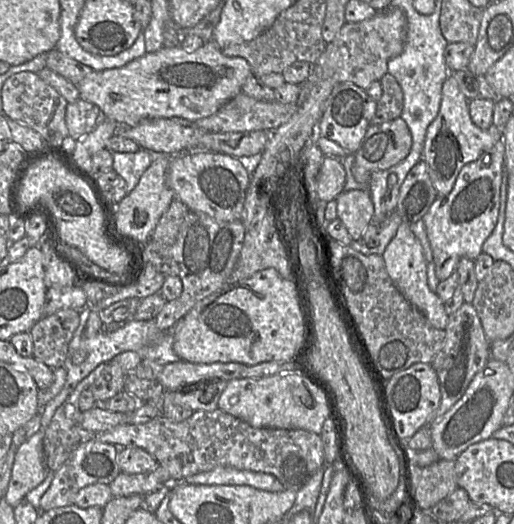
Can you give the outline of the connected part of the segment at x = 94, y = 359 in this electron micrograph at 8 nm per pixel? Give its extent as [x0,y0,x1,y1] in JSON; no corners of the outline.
[39,298,182,430]

